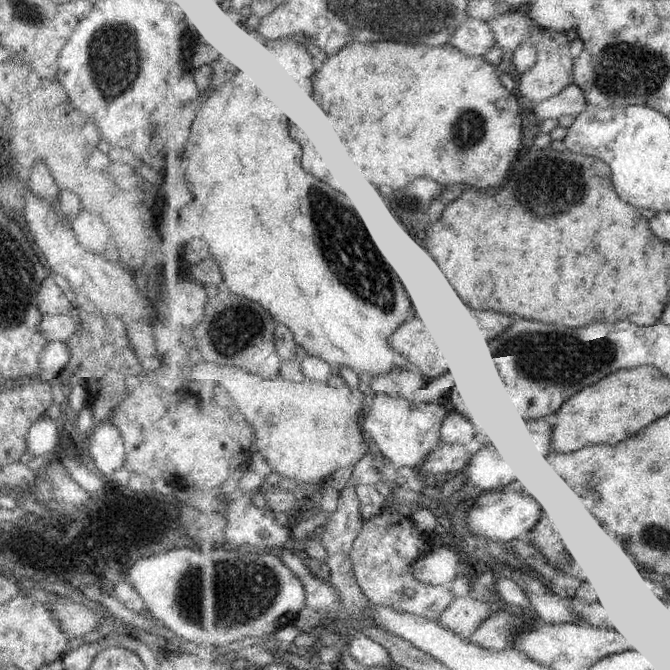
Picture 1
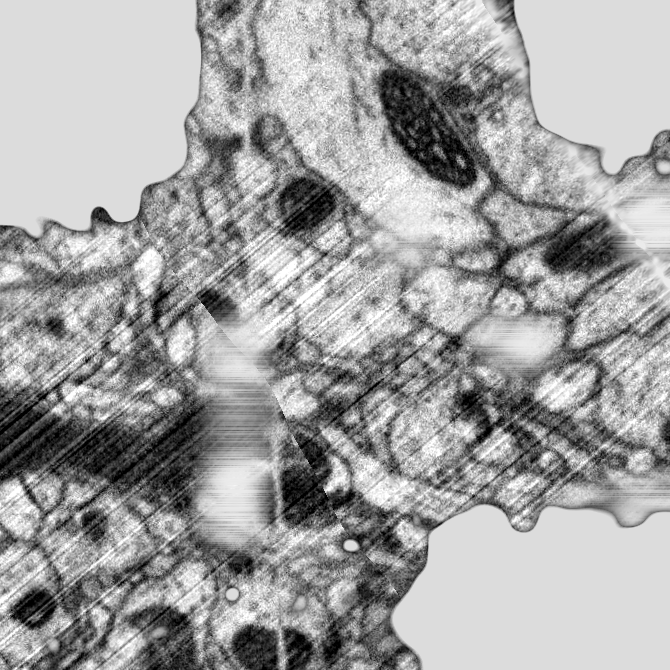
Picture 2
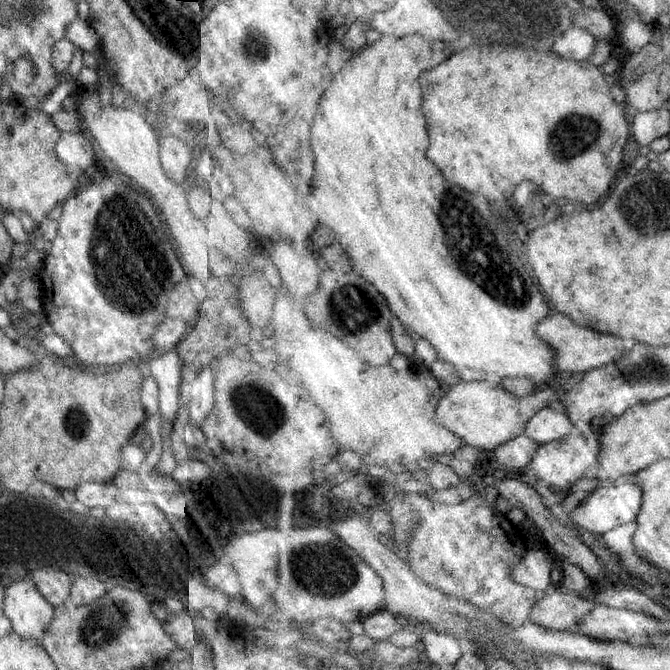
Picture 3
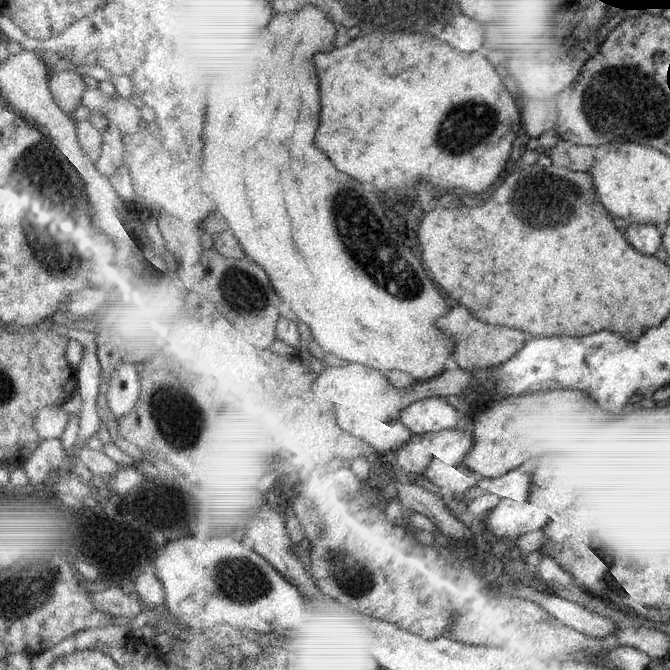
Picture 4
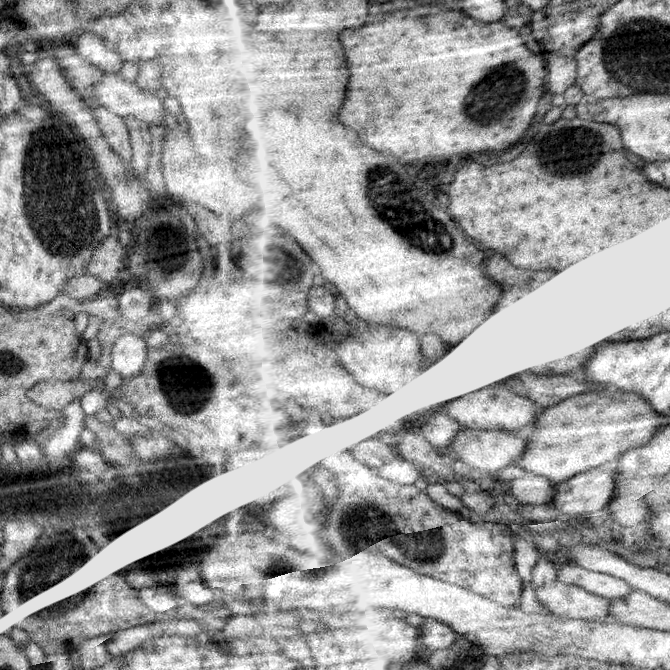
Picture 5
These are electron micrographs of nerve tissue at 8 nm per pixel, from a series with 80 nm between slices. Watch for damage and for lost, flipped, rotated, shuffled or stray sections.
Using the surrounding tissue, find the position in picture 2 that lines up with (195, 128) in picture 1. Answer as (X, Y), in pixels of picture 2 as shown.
(267, 4)

